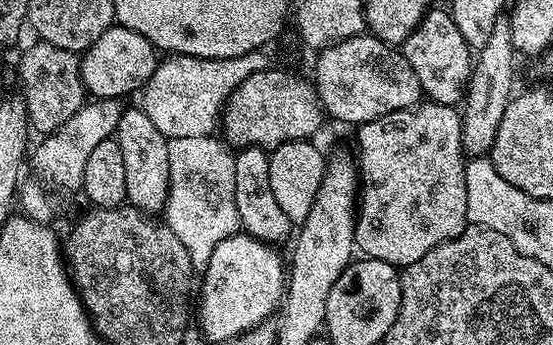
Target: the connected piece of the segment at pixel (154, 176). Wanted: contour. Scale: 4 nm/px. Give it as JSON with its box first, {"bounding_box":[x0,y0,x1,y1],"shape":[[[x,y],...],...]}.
{"bounding_box":[116,106,170,211],"shape":[[[138,106],[123,109],[116,137],[120,144],[120,153],[124,155],[126,202],[135,206],[137,210],[161,211],[166,205],[166,197],[170,194],[168,139],[162,135],[160,128],[156,128],[156,124],[152,124],[152,120],[148,120],[147,114]]]}

